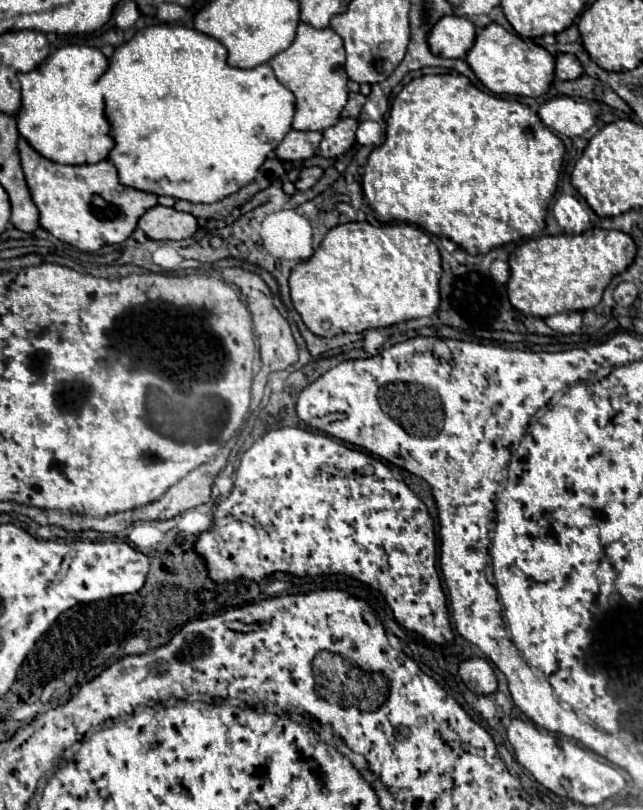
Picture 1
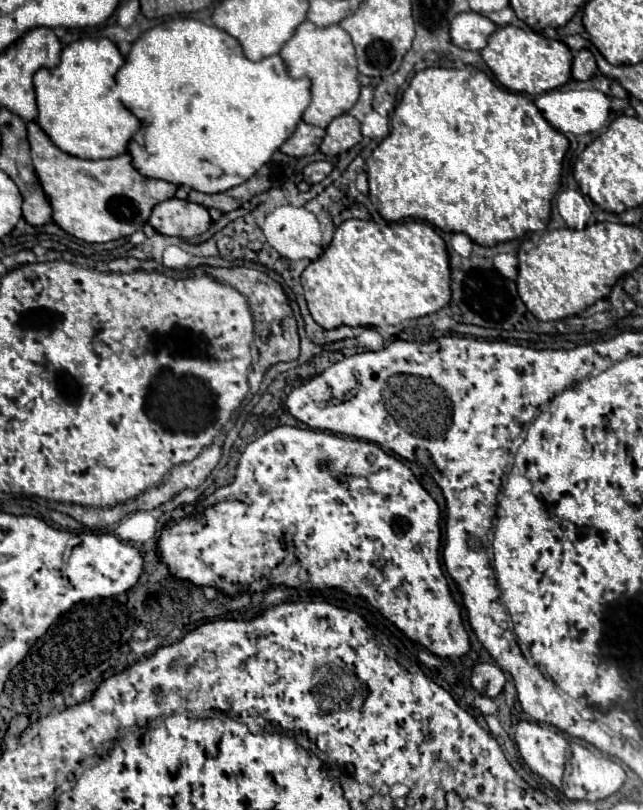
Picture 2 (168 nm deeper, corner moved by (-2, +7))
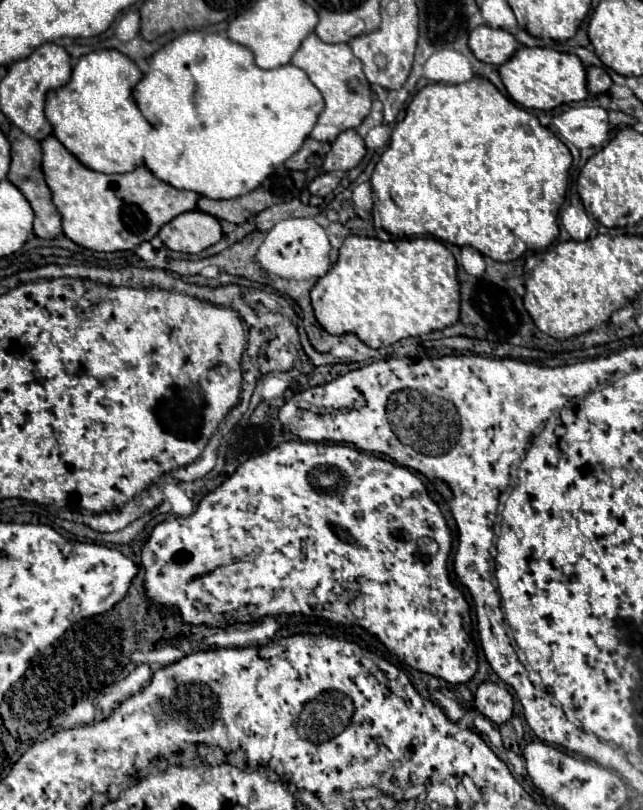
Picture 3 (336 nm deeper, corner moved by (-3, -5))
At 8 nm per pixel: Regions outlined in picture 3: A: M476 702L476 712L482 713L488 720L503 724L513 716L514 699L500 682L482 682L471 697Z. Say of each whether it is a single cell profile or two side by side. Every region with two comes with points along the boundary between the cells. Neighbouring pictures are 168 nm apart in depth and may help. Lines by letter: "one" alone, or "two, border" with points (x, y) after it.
A: one

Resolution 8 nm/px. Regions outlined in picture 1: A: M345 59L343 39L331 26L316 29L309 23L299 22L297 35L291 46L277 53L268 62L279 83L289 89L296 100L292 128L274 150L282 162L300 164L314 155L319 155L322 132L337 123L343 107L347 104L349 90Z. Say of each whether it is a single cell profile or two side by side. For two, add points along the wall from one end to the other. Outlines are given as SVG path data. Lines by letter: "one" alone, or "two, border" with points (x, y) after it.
A: two, border (291, 128), (296, 130), (318, 130), (321, 132)

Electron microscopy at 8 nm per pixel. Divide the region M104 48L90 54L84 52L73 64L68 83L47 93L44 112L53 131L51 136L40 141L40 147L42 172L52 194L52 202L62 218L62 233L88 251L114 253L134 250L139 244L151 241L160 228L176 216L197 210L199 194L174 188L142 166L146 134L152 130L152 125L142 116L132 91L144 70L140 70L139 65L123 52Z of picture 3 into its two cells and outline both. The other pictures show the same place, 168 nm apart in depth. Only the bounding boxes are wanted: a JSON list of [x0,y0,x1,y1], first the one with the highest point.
[[44,48,152,174],[40,135,199,253]]

